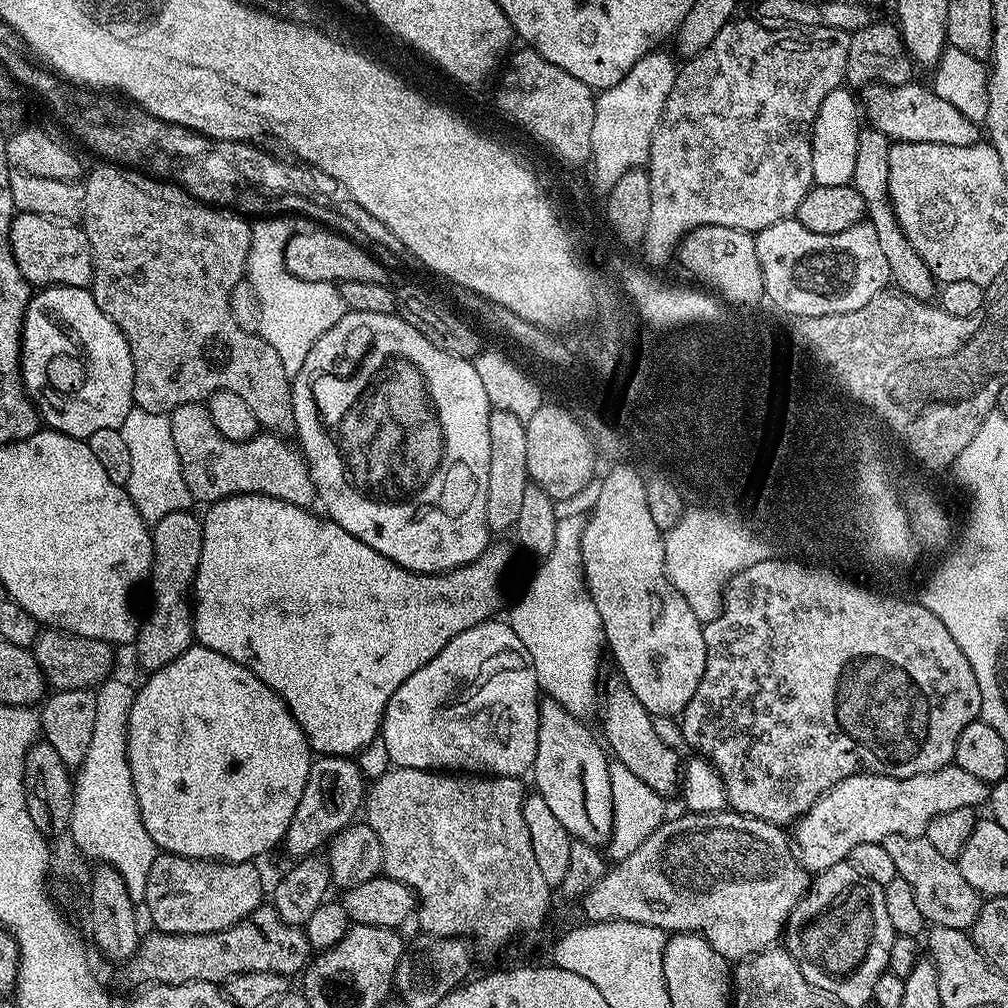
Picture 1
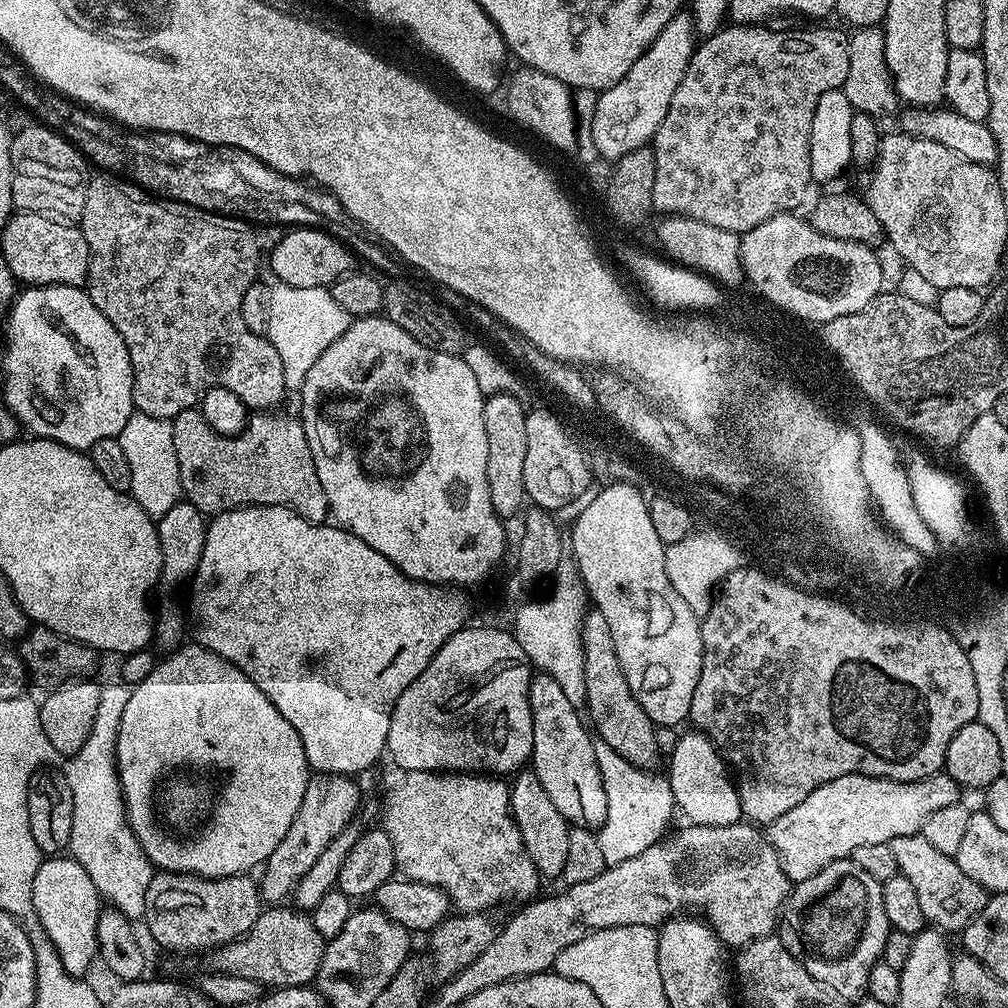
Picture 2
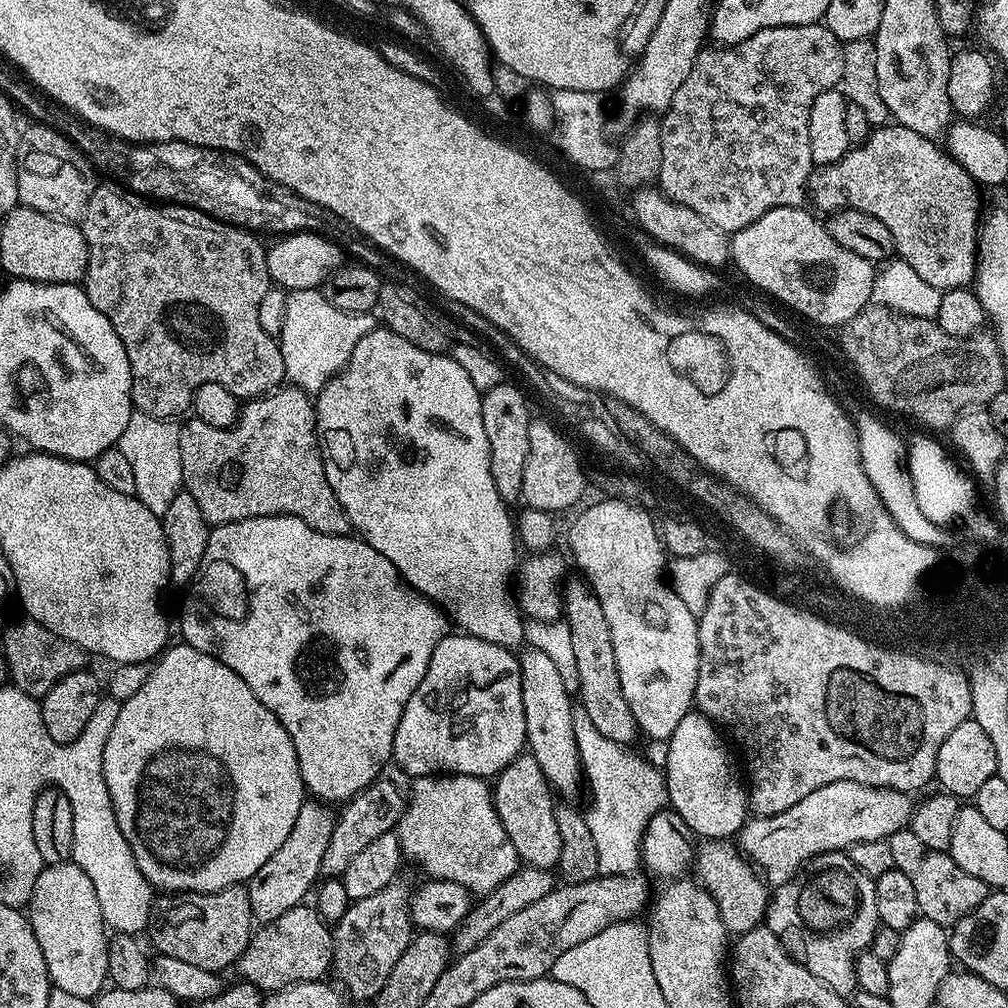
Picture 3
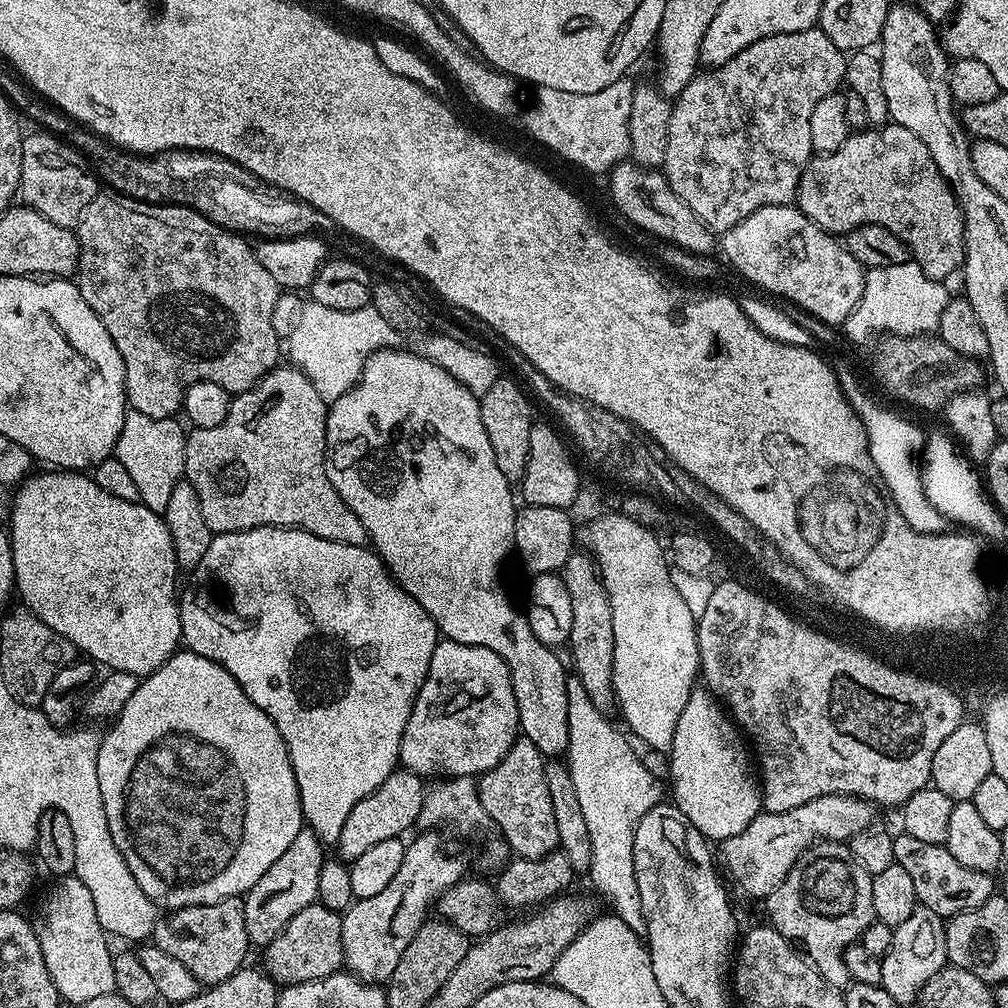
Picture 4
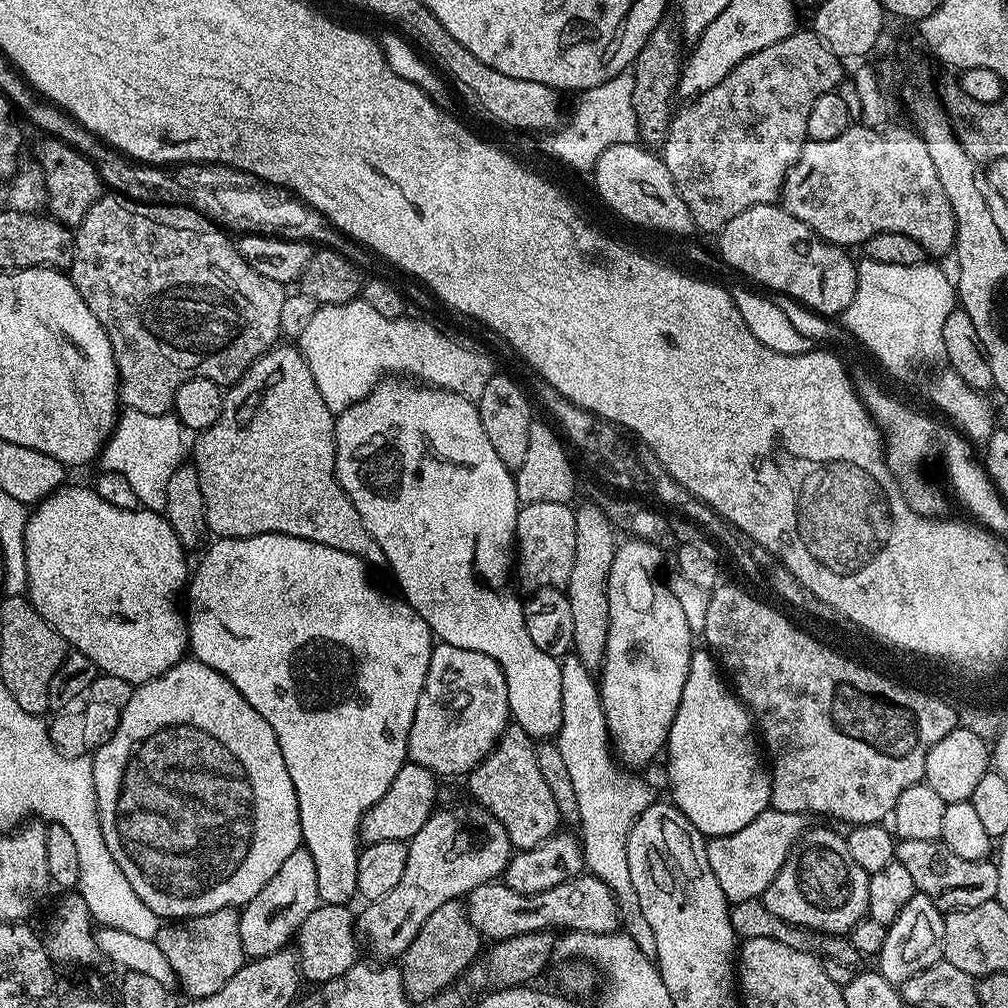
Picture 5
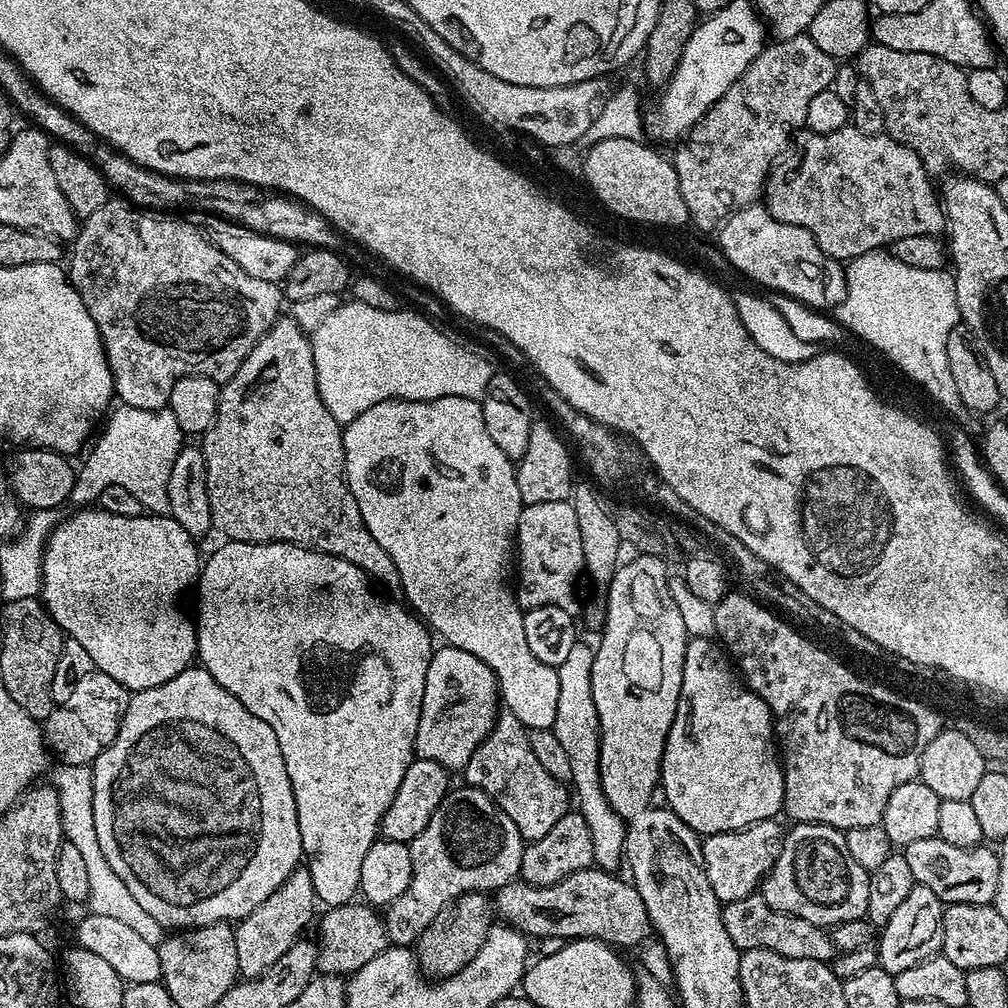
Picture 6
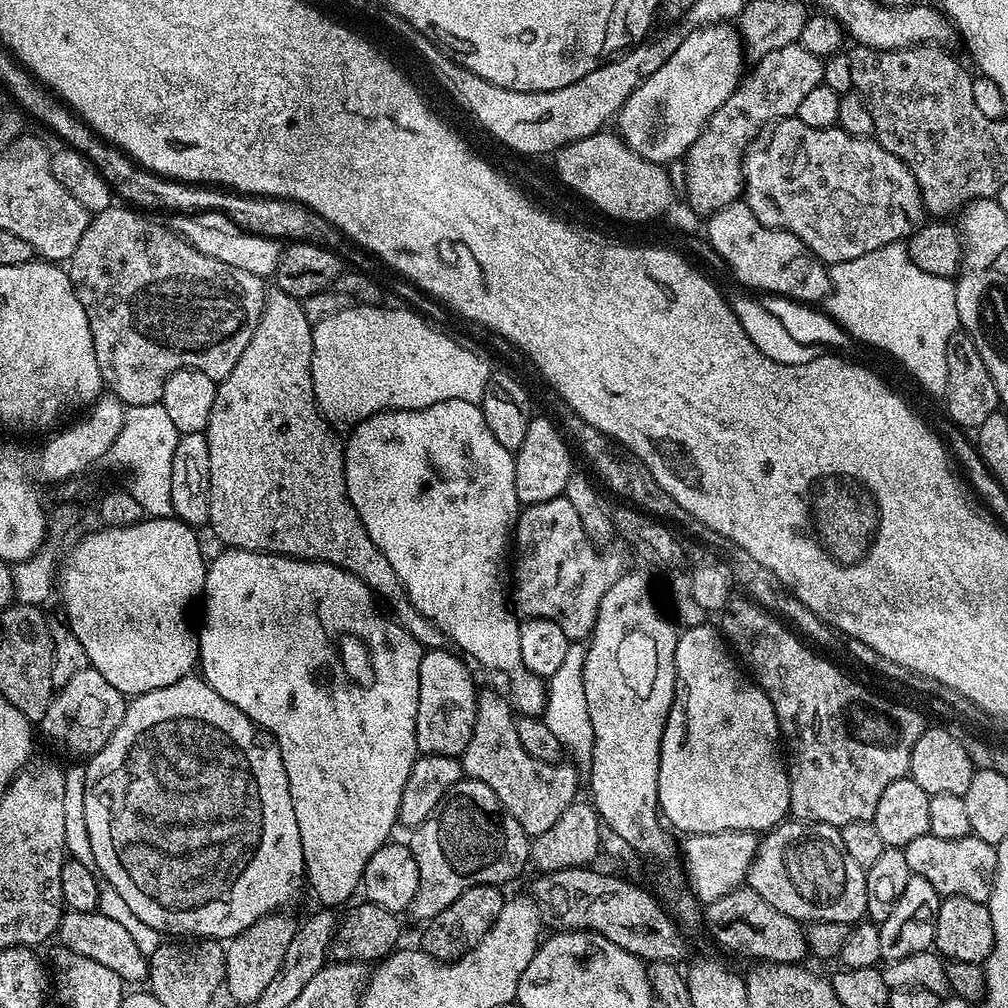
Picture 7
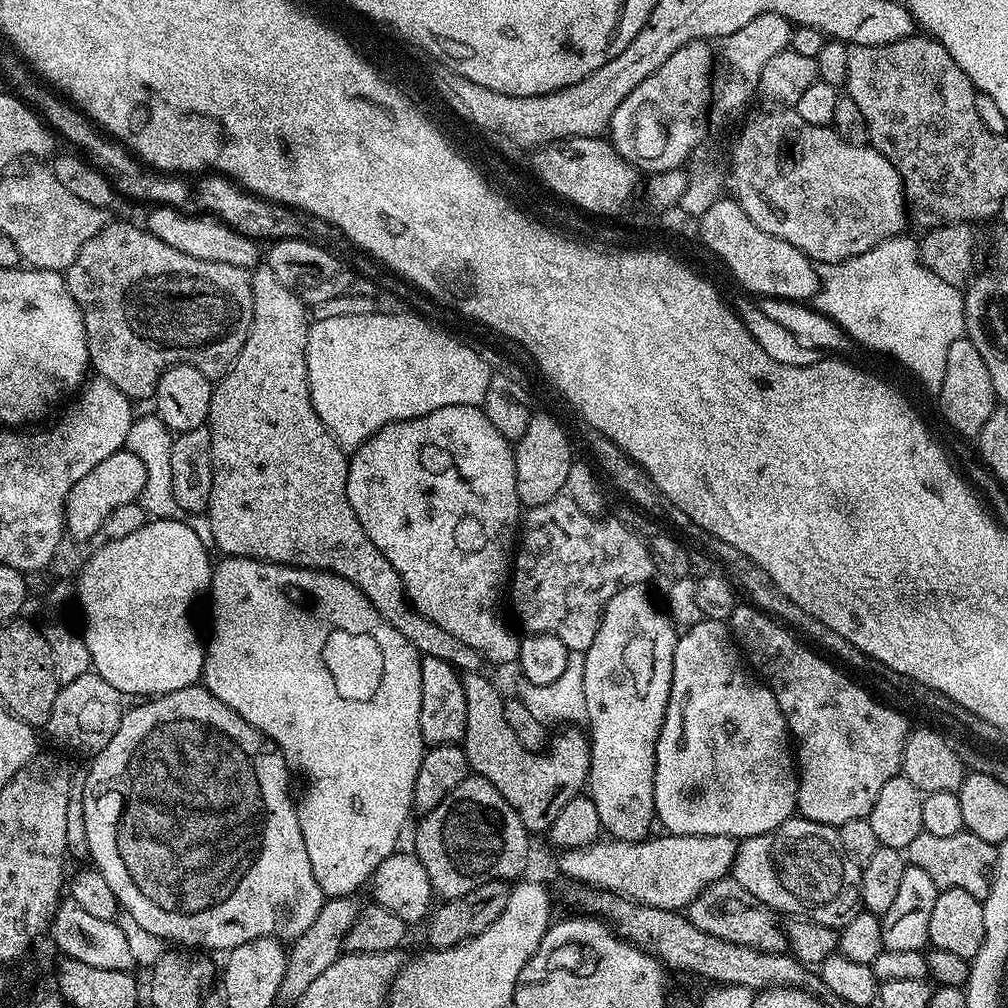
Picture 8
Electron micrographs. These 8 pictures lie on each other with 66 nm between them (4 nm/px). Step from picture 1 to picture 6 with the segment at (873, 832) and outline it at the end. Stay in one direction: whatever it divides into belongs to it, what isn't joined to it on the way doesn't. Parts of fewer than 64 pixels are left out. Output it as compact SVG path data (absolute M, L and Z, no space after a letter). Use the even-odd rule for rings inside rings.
M773 818L754 822L733 832L715 832L712 836L703 837L699 857L710 890L720 899L721 905L738 902L738 898L751 896L761 887L764 877L776 861L777 853L780 852L780 822L779 819Z

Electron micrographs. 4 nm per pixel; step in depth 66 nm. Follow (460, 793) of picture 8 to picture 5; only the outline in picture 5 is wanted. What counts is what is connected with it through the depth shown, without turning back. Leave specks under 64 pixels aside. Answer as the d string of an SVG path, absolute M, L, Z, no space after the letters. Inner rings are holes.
M467 803L456 804L453 808L440 806L433 811L426 826L422 826L422 830L418 830L418 834L414 834L411 840L407 841L406 870L402 870L402 882L398 882L398 886L394 886L390 894L365 903L365 908L355 917L359 939L368 943L368 948L374 955L384 959L381 961L391 961L388 960L391 956L403 956L410 942L414 942L418 930L422 930L426 918L430 918L430 914L434 914L438 906L467 897L468 892L474 890L474 886L491 884L503 877L506 866L514 855L512 843L506 834L506 826L502 826L502 822L498 822L498 818L494 818L494 814L490 814L484 805Z

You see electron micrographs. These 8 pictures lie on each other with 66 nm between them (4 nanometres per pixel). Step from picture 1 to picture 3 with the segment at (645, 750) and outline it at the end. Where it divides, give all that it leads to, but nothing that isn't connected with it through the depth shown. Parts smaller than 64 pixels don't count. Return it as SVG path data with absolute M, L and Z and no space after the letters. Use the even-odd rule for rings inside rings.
M569 579L562 588L562 599L564 601L563 619L570 630L570 643L574 645L574 662L576 663L576 687L578 693L578 704L586 710L590 722L594 722L606 738L614 738L614 742L631 745L632 739L638 736L636 719L630 714L630 706L626 702L626 694L622 694L622 681L618 678L618 661L614 658L614 638L610 638L610 625L606 623L606 614L602 610L602 602L592 592L592 585L583 579Z

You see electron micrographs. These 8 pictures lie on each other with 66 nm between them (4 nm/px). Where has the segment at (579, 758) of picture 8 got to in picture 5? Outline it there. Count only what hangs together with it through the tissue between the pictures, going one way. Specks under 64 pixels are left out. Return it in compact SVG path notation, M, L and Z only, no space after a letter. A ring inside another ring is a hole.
M514 722L498 738L487 758L467 773L468 792L473 801L484 805L502 826L510 838L513 849L533 848L550 838L561 827L558 802L550 794L550 786L542 779L536 757L536 744L532 737Z

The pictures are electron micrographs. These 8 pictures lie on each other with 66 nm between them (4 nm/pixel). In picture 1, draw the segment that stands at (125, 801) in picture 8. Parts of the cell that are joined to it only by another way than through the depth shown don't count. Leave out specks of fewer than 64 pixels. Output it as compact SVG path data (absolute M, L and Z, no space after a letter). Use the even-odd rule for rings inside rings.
M193 646L187 648L174 662L162 666L147 677L141 688L135 689L134 706L128 719L128 761L130 762L130 778L134 782L134 794L138 798L138 810L142 826L146 826L146 834L150 834L161 853L173 856L185 856L191 860L219 860L225 864L252 862L263 852L271 850L284 839L290 826L290 818L294 818L294 810L298 810L298 802L302 798L302 790L306 790L306 778L312 769L313 753L308 746L308 738L300 728L300 724L292 717L292 711L286 701L270 686L266 686L246 666L226 658L221 652L209 648Z

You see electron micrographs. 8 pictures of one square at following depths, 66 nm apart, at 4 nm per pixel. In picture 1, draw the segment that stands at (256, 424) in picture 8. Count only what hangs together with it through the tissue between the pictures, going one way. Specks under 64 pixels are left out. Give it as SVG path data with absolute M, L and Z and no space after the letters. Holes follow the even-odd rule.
M203 403L178 406L173 410L170 434L174 434L174 450L178 450L182 478L193 501L204 500L205 505L210 505L231 496L249 496L257 492L260 496L278 498L299 508L311 509L317 503L316 487L310 478L304 453L287 439L268 434L263 437L264 444L230 442L214 430L214 422L210 422L210 414Z

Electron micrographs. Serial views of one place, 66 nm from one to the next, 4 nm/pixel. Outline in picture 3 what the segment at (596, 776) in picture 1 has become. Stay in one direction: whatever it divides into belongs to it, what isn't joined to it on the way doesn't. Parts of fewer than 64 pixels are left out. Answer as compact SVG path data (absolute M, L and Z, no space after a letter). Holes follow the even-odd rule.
M531 646L519 653L520 661L520 701L522 714L526 714L526 748L534 758L538 758L538 766L542 766L542 774L546 774L548 785L553 793L564 798L572 798L582 788L582 769L578 742L574 736L573 693L566 686L562 674L558 674L558 666L542 650Z

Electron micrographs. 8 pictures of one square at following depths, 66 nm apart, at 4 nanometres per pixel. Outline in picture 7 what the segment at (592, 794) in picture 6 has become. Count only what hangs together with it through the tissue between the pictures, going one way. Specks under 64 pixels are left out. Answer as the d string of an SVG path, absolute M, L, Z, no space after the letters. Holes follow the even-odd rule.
M569 643L561 668L547 677L548 697L542 717L546 726L550 726L550 731L558 737L558 742L562 742L567 759L580 770L591 769L594 750L594 726L590 726L590 710L586 710L584 685L587 653L588 649L583 643Z

